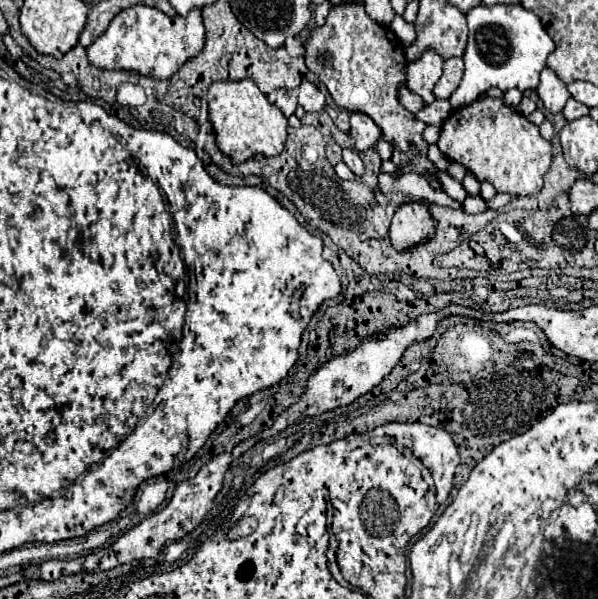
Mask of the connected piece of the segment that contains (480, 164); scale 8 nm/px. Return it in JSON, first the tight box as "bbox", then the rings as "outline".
{"bbox":[437,96,551,196],"outline":[[[489,96],[453,110],[441,126],[437,146],[449,160],[473,172],[479,182],[489,182],[497,192],[511,196],[537,194],[551,164],[551,142],[541,138],[539,126],[521,116],[521,112],[505,106],[501,98]]]}

